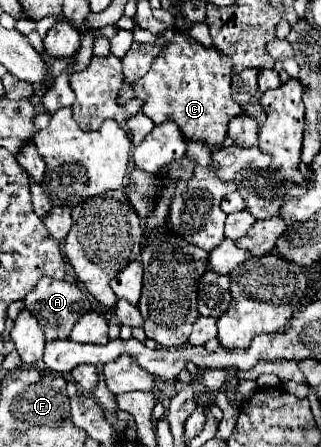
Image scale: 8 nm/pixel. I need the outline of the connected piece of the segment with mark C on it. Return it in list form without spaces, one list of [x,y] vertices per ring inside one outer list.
[[[175,30],[173,40],[161,48],[157,58],[153,58],[149,72],[133,86],[127,86],[119,98],[139,98],[145,102],[141,112],[155,124],[173,120],[179,124],[187,140],[203,138],[211,148],[221,148],[229,120],[243,112],[231,98],[231,68],[231,56],[223,52],[219,54],[215,46],[203,46],[189,34]]]

